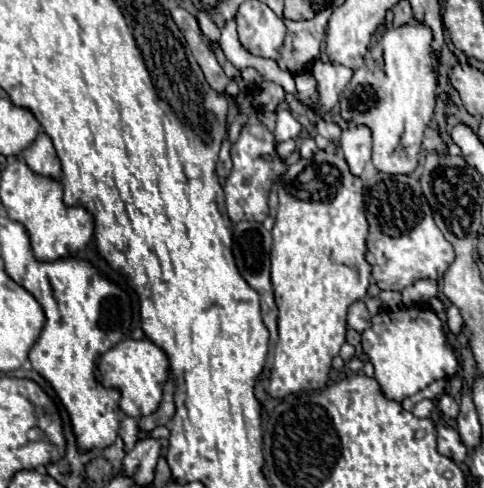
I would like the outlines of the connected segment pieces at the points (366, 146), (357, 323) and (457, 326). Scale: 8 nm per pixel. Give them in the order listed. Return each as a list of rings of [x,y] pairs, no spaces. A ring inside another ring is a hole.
[[[366,125],[346,127],[342,131],[340,143],[342,143],[344,157],[346,157],[348,165],[350,165],[350,171],[354,175],[362,175],[364,165],[370,161],[370,147],[372,147],[370,129]]]
[[[356,301],[350,305],[350,309],[348,309],[348,327],[350,329],[362,333],[364,329],[368,329],[370,319],[372,319],[372,315],[368,313],[368,309],[362,301]]]
[[[450,305],[446,309],[446,325],[452,333],[460,333],[462,331],[462,325],[464,325],[464,319],[460,315],[460,309],[456,305]]]

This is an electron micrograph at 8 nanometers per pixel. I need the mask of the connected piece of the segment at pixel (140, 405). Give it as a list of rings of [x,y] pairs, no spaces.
[[[124,339],[120,341],[118,345],[114,345],[110,351],[106,351],[102,357],[100,357],[100,363],[98,363],[98,369],[100,369],[100,377],[102,377],[102,383],[106,387],[116,387],[122,397],[120,397],[120,409],[130,415],[130,417],[144,417],[144,415],[150,415],[158,409],[160,401],[162,401],[162,387],[170,375],[170,363],[168,363],[168,357],[166,353],[154,345],[150,339]]]

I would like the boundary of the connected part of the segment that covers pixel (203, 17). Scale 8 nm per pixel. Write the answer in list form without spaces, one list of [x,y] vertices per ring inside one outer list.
[[[204,9],[198,11],[196,19],[198,19],[198,23],[200,23],[202,33],[204,33],[210,41],[218,41],[218,39],[220,39],[220,27],[212,21],[212,15],[210,15],[208,11],[204,11]]]

